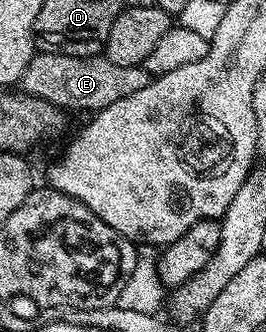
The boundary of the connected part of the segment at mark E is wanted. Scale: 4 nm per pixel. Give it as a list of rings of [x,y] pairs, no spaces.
[[[42,50],[34,54],[33,60],[23,69],[19,87],[24,94],[51,101],[51,105],[60,107],[66,112],[89,111],[96,113],[131,93],[144,89],[150,81],[150,74],[144,66],[111,65],[104,57],[82,57],[80,55],[60,55],[58,51]]]

